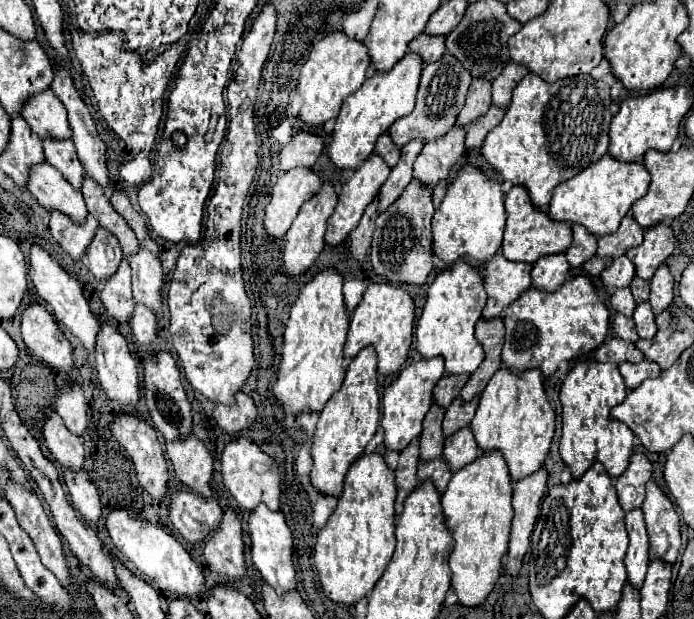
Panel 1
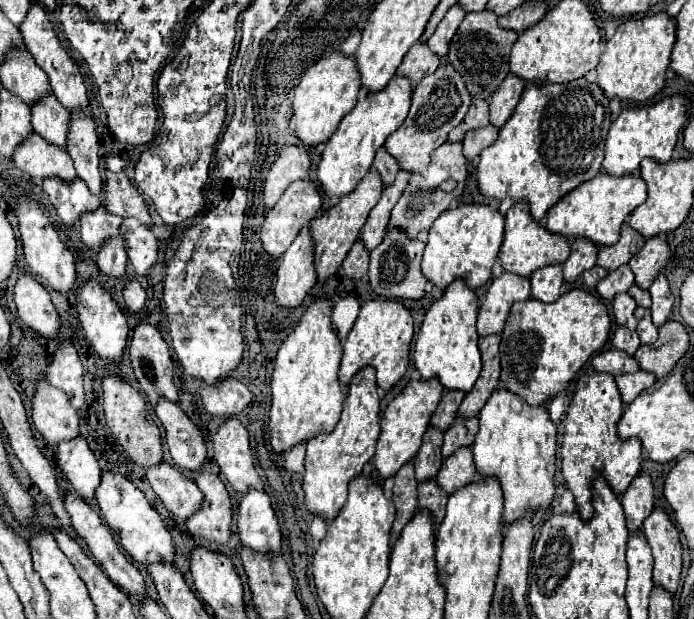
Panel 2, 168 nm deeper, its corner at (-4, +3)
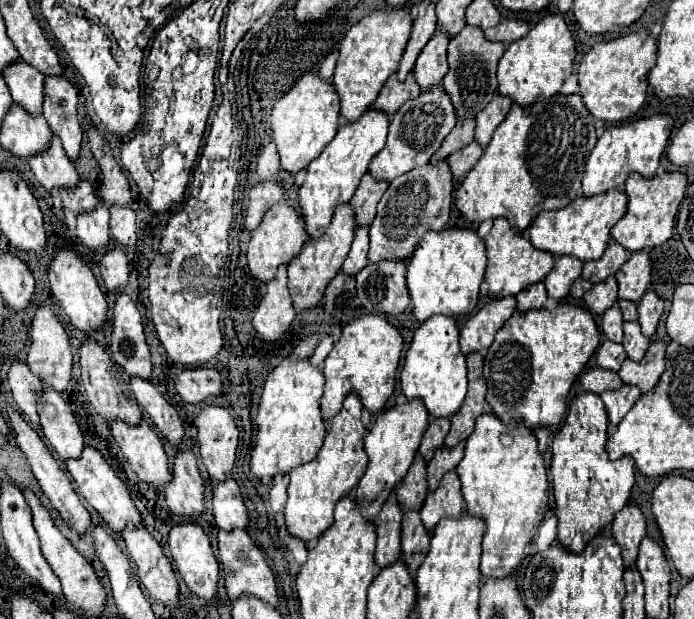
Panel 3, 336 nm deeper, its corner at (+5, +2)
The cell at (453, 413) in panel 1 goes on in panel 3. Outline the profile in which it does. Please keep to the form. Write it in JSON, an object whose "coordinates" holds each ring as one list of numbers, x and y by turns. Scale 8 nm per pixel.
{"coordinates":[[457,442,457,446,447,448,447,446,439,446,431,458,431,462,427,464,427,476,429,476,429,490,435,490,435,486,439,486,439,480,443,478,443,474,447,470,457,468,459,460,463,458,463,448,465,442]]}

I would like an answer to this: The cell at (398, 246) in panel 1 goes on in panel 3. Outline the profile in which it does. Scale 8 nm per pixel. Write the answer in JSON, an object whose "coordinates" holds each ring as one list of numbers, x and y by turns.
{"coordinates":[[403,260,369,262,357,274,357,294,367,312,401,314,411,298,405,282]]}

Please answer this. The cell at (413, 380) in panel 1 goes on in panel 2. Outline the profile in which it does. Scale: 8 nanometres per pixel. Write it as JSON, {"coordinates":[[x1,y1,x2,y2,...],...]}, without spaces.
{"coordinates":[[428,379,428,381,408,383,404,387,404,391,396,399,390,401,386,411,382,413,382,421,380,421,382,431,380,431,376,455,374,455,374,467,380,475,380,479,394,477,402,465,406,465,408,461,414,459,414,455,418,453,418,449,422,445,422,435,428,429,430,417,436,411,436,405,440,403,442,391,444,389,440,383,436,383,436,379]]}

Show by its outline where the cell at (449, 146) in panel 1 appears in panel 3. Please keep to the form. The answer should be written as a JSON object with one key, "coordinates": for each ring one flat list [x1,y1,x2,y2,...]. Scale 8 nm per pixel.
{"coordinates":[[447,160,425,164,399,178,395,178,385,190,381,202,377,204,377,216,371,224,371,248,369,262,387,260,407,260,427,230,439,230,447,224,453,202,453,174]]}

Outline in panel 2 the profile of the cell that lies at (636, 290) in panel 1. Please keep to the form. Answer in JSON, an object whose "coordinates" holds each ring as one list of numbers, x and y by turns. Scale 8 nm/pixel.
{"coordinates":[[632,285,630,289,628,289,628,293,634,297,634,301,638,303,638,307,650,307,650,293,648,291,642,291,638,285]]}

